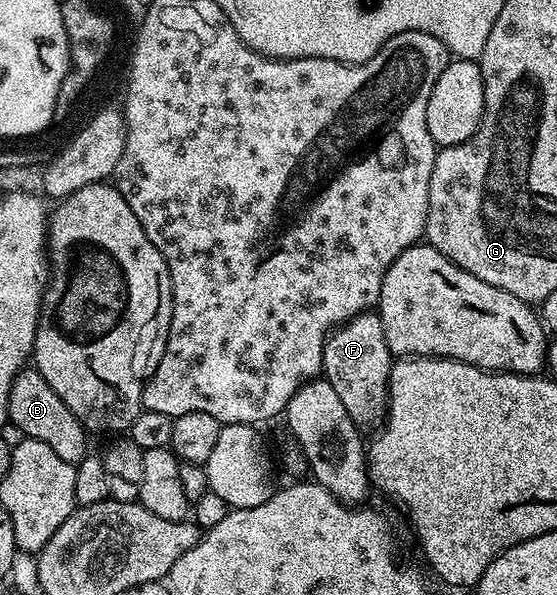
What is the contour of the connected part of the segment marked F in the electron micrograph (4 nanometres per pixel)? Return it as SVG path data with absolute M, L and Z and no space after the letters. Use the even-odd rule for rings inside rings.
M368 312L350 318L343 325L335 327L323 344L322 377L333 384L333 392L345 404L345 412L356 426L374 427L384 421L387 412L387 381L391 378L393 355L385 340L385 328L378 313Z

